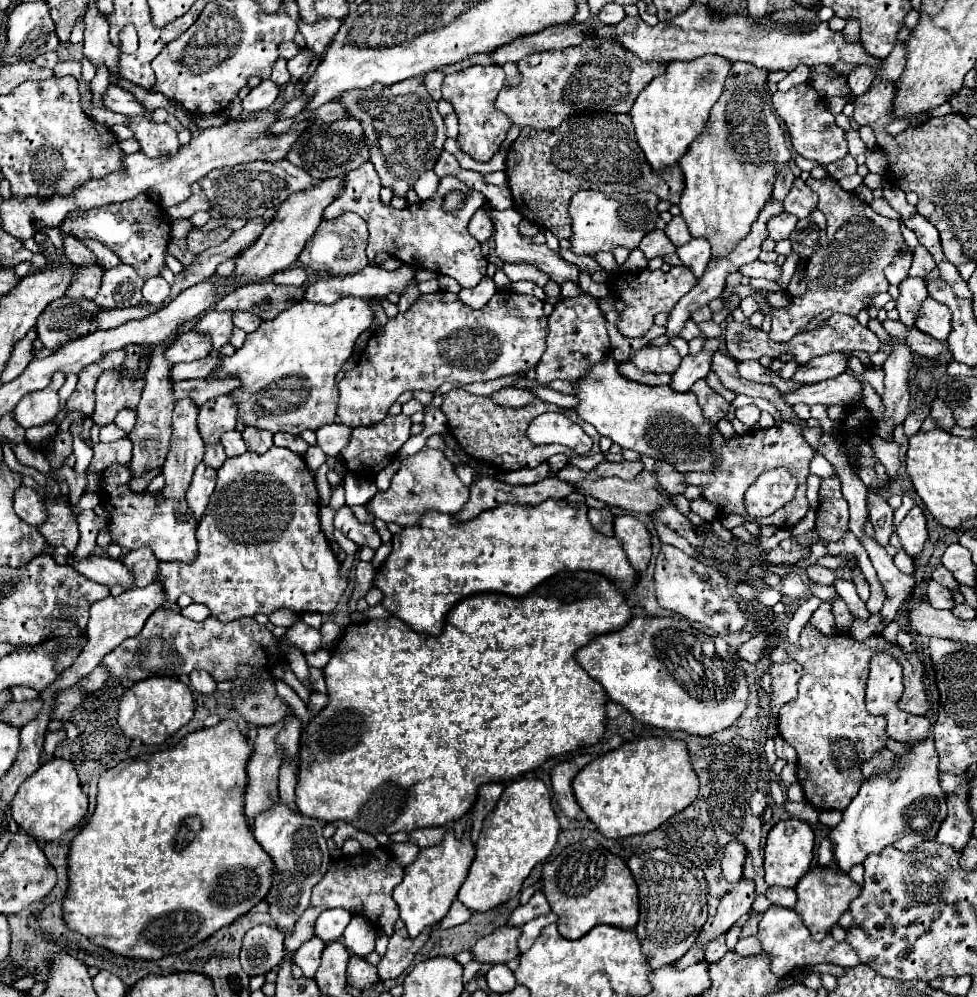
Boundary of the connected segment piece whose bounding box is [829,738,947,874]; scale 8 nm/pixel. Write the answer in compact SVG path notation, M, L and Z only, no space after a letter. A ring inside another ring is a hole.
M933 738L911 746L907 756L901 756L903 768L893 776L871 776L859 788L859 794L843 810L843 820L829 832L833 844L833 862L839 872L847 874L855 864L863 864L869 854L883 852L885 846L909 852L921 840L935 838L941 818L947 816L945 796L937 782L939 754Z

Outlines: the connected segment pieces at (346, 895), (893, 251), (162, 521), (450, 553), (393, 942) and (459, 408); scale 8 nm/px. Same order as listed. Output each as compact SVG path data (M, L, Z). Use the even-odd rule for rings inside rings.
M381 846L371 852L365 866L343 866L341 870L337 870L337 878L335 878L335 868L329 868L327 874L321 878L321 882L315 886L315 890L311 894L311 904L299 916L293 930L279 930L279 932L285 934L285 948L287 950L297 950L307 940L311 940L317 914L327 910L327 908L345 908L349 912L361 914L361 916L365 916L365 920L375 930L381 930L387 936L391 936L393 934L393 924L399 918L399 910L397 910L397 904L395 904L391 892L401 882L401 878L403 878L403 866L399 866L397 860L393 856L389 856L389 852Z
M809 178L807 186L819 194L817 208L827 216L827 244L821 246L807 260L807 294L791 298L791 304L781 310L771 310L769 336L779 342L787 342L795 334L803 332L811 318L821 314L849 314L857 316L861 308L867 308L871 298L879 292L887 292L887 280L883 270L907 250L907 242L901 236L901 220L889 220L879 216L869 204L861 202L855 192L843 190L833 178Z
M111 464L109 468L103 470L105 488L101 490L101 494L105 492L103 506L111 514L111 522L109 522L111 540L127 550L137 550L141 546L149 546L161 562L183 562L183 564L195 562L195 558L197 558L197 540L195 540L197 522L195 522L191 510L187 508L187 502L185 500L181 500L181 502L161 500L157 504L155 502L157 494L131 492L127 488L129 478L131 478L131 474L129 474L127 464Z
M545 500L537 506L527 504L503 504L499 508L487 510L473 520L457 522L449 514L439 514L437 510L427 510L415 526L403 528L393 534L393 550L377 570L373 586L383 592L381 604L407 622L413 630L439 636L445 628L445 618L449 610L467 596L483 592L503 592L507 596L527 596L543 580L565 570L593 570L611 578L623 594L629 594L635 584L637 572L631 568L617 538L605 538L587 520L585 504L567 504L565 500Z
M401 928L397 930L391 938L389 938L389 948L385 952L385 956L381 956L379 964L377 964L377 972L381 980L389 980L389 978L397 978L415 958L417 950L427 942L431 930L423 930L415 940L409 938L407 930Z
M453 388L451 392L443 394L441 410L447 416L447 428L451 436L457 440L457 444L461 446L461 450L465 450L465 454L475 458L477 462L489 464L497 470L511 472L511 470L521 470L521 468L533 468L559 452L567 454L569 458L577 456L573 450L565 446L535 446L525 434L531 420L543 412L563 412L565 416L569 414L569 410L563 410L555 404L537 400L535 404L525 406L525 408L505 408L505 406L491 402L491 396L475 396L475 394L465 392L463 388Z

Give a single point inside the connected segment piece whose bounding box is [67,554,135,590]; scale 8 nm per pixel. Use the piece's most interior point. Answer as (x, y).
(107, 571)

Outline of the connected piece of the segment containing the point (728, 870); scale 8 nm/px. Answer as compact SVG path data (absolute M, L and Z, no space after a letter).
M733 840L725 846L725 856L723 856L721 868L723 868L723 876L725 876L727 882L731 882L731 884L739 882L739 878L743 876L745 856L747 856L747 850L743 848L741 842Z

